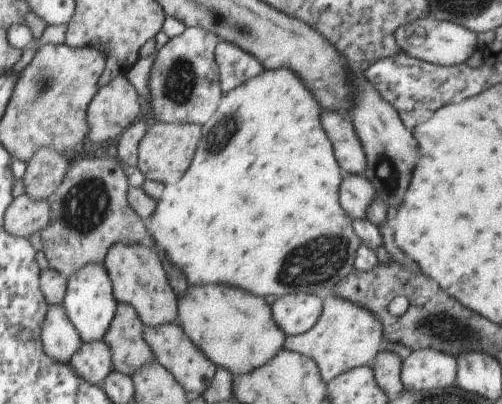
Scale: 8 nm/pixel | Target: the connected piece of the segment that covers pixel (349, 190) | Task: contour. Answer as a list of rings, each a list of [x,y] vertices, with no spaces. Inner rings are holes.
[[[363,174],[345,175],[340,183],[339,201],[351,220],[366,218],[377,192]]]

